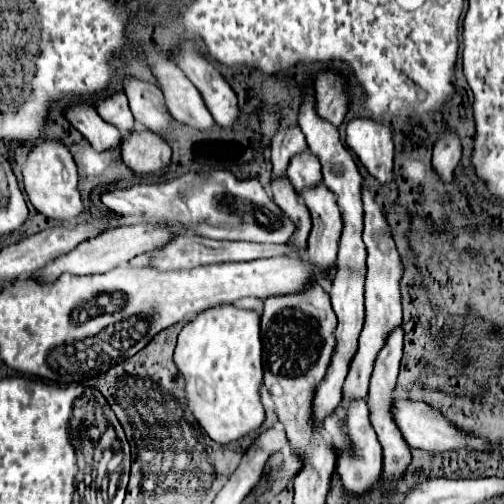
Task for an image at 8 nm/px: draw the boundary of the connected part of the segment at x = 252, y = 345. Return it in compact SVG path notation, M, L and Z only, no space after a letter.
M220 305L198 313L180 331L174 361L186 379L188 407L214 441L226 445L262 425L262 343L260 317L254 311Z

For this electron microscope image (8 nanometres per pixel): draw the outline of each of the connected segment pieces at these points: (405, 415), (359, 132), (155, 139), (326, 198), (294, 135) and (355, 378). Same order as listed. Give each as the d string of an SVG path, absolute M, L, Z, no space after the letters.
M410 399L394 401L394 419L410 447L418 447L424 451L440 451L440 453L454 451L454 449L472 449L472 451L494 451L496 449L496 445L490 443L488 439L484 439L482 435L464 433L460 427L452 425L440 411L436 411L428 403L410 401Z
M352 119L346 129L346 143L358 155L362 165L380 183L390 181L392 175L392 129L372 119Z
M132 131L120 141L124 163L136 173L154 173L170 163L170 145L156 133Z
M324 185L304 189L304 205L312 215L312 231L308 237L308 259L330 267L336 261L336 249L340 241L340 229L344 227L336 195Z
M298 125L288 127L286 131L278 131L272 139L272 165L274 165L274 177L282 177L286 173L290 157L296 153L302 153L308 149L304 133L300 131Z
M362 183L362 205L364 205L364 245L368 249L368 275L366 275L366 323L360 333L360 345L358 351L350 363L348 377L344 381L344 399L366 399L368 395L368 381L372 375L372 367L376 361L376 355L384 347L384 341L392 329L396 329L402 323L402 303L400 303L400 279L402 279L402 261L394 245L394 237L390 231L390 225L380 209L380 205L374 201L374 195L370 189Z

